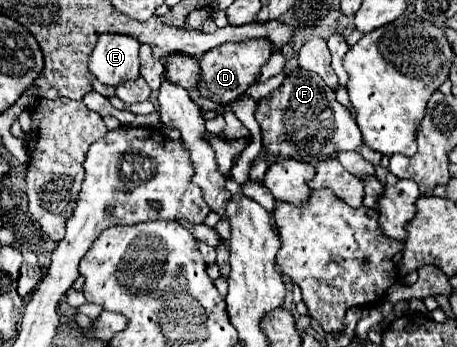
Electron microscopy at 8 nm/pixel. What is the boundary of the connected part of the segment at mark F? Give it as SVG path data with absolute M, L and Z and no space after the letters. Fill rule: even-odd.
M302 69L292 71L276 91L258 103L256 121L262 129L266 163L272 163L280 155L314 163L338 151L358 151L362 147L362 133L350 111L336 101L334 91L322 81L322 77Z

